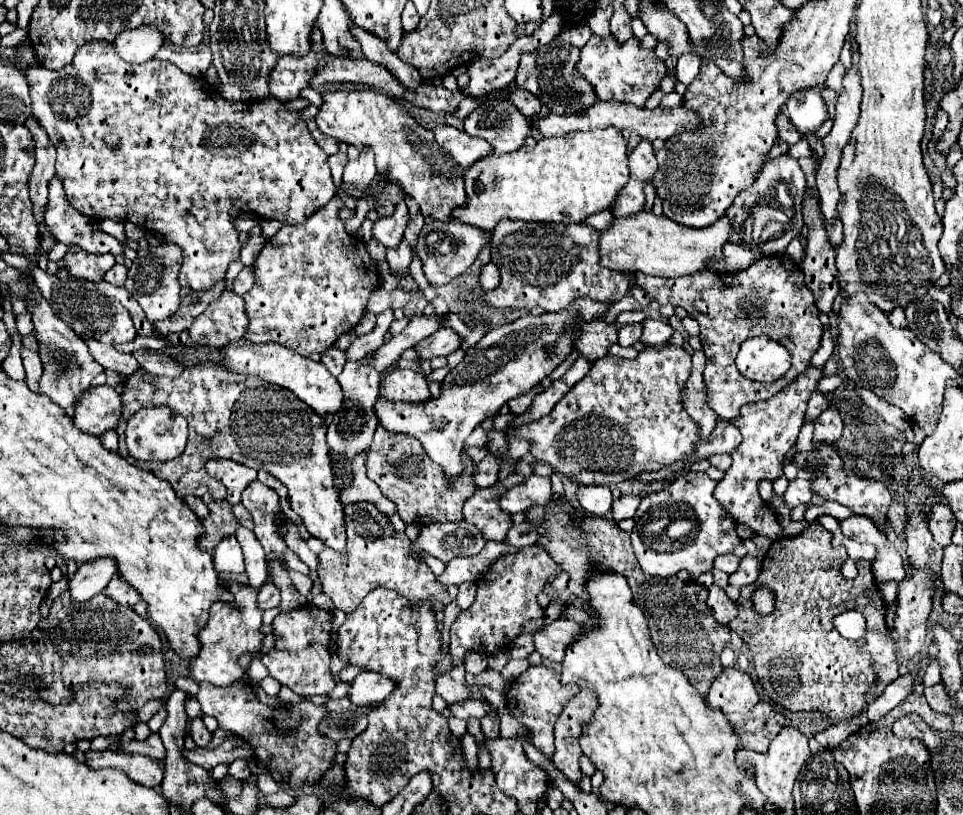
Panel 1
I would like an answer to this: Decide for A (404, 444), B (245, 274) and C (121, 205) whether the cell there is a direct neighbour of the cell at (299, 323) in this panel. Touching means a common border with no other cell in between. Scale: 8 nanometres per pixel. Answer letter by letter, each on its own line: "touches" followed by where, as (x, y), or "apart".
A: apart
B: touches (253, 281)
C: touches (310, 215)

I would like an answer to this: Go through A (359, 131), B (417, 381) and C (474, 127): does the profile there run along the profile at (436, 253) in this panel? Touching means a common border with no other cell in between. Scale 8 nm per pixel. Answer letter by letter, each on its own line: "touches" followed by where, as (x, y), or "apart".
A: touches (438, 220)
B: apart
C: apart

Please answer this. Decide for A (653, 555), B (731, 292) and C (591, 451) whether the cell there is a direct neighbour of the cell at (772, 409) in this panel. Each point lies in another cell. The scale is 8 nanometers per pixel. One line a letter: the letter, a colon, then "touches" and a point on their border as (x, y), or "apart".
A: touches (722, 505)
B: touches (769, 397)
C: apart

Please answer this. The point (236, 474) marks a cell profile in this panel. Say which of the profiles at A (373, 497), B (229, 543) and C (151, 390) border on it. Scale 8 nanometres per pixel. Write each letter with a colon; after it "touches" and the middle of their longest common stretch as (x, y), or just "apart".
A: apart
B: apart
C: touches (230, 460)

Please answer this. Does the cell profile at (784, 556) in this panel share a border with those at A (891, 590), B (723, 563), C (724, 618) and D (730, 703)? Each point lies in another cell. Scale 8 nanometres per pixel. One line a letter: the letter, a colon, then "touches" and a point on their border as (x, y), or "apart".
A: touches (882, 596)
B: apart
C: touches (735, 616)
D: touches (757, 684)

